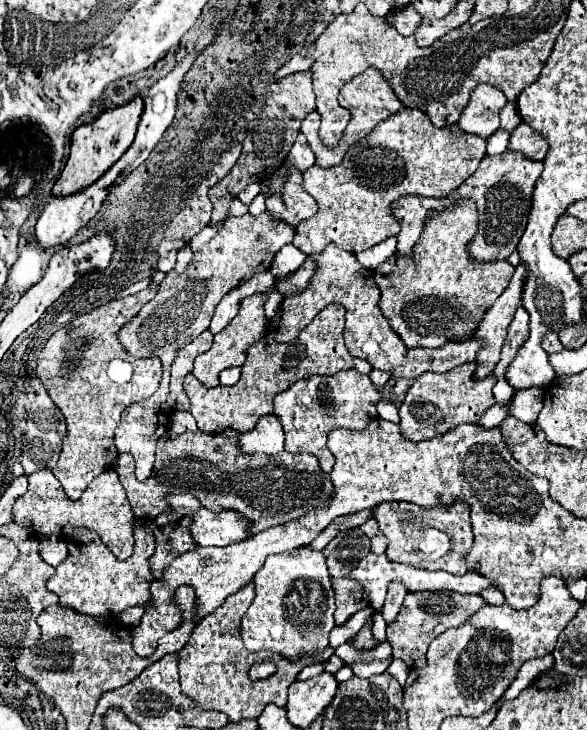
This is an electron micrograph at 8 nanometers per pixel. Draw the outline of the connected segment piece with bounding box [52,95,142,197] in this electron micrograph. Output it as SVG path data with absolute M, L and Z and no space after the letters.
M138 95L130 103L126 103L122 107L116 107L116 109L108 109L96 121L78 127L72 133L70 157L66 161L66 167L62 169L60 179L56 181L56 185L52 189L52 195L54 197L68 197L72 193L84 191L94 181L98 181L132 145L140 115L142 115L142 97Z

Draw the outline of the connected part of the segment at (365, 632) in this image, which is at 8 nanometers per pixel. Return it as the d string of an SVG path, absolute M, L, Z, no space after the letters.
M368 619L368 623L360 629L360 633L356 635L356 639L354 639L354 643L356 643L356 647L372 647L372 645L376 645L376 641L374 641L374 637L372 637L372 619Z

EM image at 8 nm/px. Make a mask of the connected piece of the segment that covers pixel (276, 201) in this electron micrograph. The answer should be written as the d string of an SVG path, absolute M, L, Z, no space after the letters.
M298 171L288 175L282 195L268 197L266 207L268 211L272 211L276 219L284 219L292 227L296 227L302 219L308 219L316 213L316 201L302 189Z

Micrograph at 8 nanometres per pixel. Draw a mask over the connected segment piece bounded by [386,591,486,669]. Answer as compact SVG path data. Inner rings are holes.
M420 591L408 593L404 599L404 607L396 617L396 623L390 623L386 633L392 643L394 657L402 659L410 669L420 669L426 665L426 651L432 639L444 633L450 627L462 627L486 601L480 595L462 595L454 591Z

